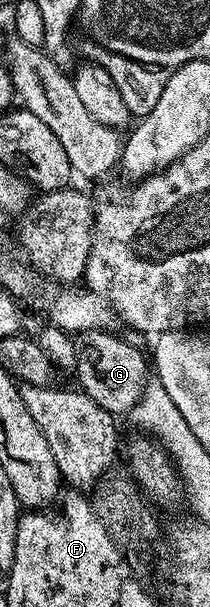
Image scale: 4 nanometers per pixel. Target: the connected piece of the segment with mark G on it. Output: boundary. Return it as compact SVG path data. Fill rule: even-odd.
M114 331L78 333L74 371L79 372L78 387L87 397L97 402L97 406L101 406L106 412L120 414L119 412L133 411L138 404L140 407L148 391L149 360L148 357L147 360L143 357L143 352L137 345L115 335Z

